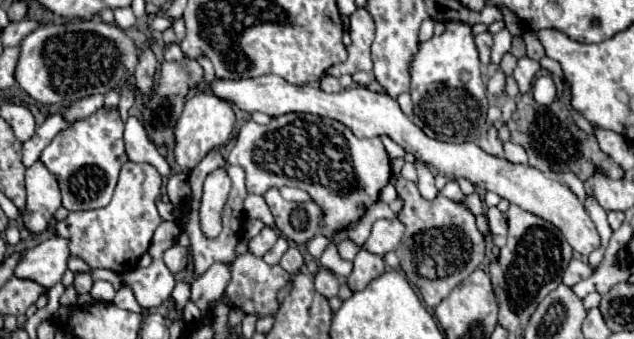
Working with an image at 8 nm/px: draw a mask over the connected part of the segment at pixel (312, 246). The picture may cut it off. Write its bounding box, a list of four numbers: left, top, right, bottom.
[308,235,328,259]

